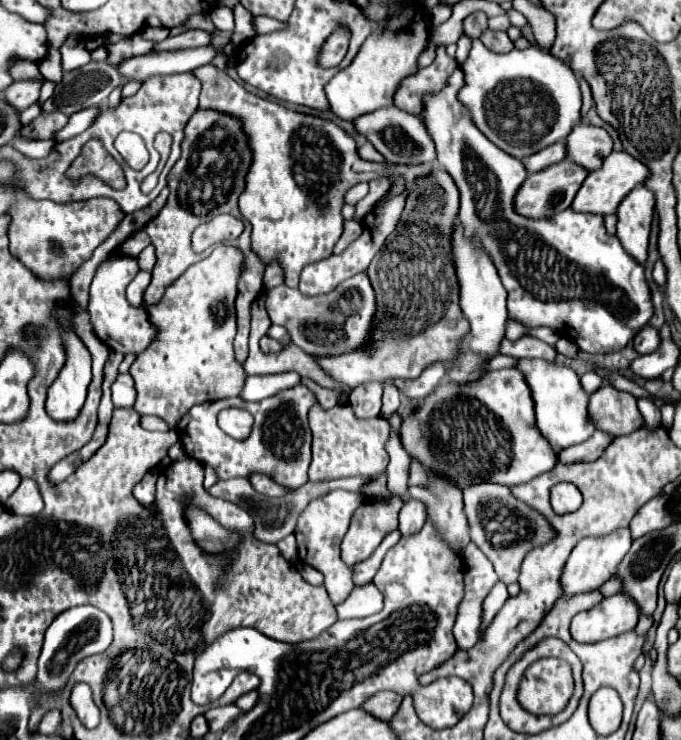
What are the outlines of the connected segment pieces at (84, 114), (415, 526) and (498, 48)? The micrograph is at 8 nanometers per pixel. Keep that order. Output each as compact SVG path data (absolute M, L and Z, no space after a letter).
M87 108L87 110L81 110L79 114L73 114L69 118L69 122L61 130L55 132L53 140L55 142L63 142L63 140L69 140L69 138L81 134L83 130L87 130L93 124L95 116L97 116L97 108Z
M409 498L399 512L399 530L401 534L413 534L415 530L419 530L419 526L423 526L425 520L427 520L425 504L415 498Z
M485 30L483 36L481 36L481 42L489 48L489 50L495 50L497 54L505 54L505 52L511 52L513 42L509 40L507 32L493 32L493 30Z

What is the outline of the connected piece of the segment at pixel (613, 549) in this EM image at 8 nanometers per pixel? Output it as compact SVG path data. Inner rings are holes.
M619 528L611 534L605 536L589 536L583 538L575 550L571 552L571 558L567 560L565 568L563 568L563 578L561 578L561 586L565 590L565 594L583 594L583 592L593 592L597 590L603 582L607 582L609 578L613 578L615 574L615 566L619 566L619 562L623 560L623 556L627 554L627 550L631 548L631 532L629 528Z

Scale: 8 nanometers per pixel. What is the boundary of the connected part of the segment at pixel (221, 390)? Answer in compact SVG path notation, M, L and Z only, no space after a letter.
M217 246L205 260L187 268L179 280L175 280L159 304L147 308L153 326L157 328L155 340L137 354L137 360L131 366L131 376L135 380L137 400L135 410L139 414L153 414L163 418L171 428L177 426L179 418L195 404L237 396L243 388L245 374L239 362L233 356L233 338L237 332L235 326L235 298L237 298L237 280L241 274L241 250L233 246Z

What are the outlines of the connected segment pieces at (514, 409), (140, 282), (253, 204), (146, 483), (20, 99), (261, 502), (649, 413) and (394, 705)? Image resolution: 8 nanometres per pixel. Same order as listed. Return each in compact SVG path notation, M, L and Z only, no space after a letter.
M515 368L487 372L483 378L467 384L441 382L409 416L403 416L399 438L411 458L415 458L427 474L453 482L459 490L481 482L517 486L551 470L557 464L557 454L535 426L535 410L531 390L523 374Z
M139 270L137 276L133 278L133 282L127 286L127 300L133 306L143 306L143 294L145 294L149 282L151 282L151 274Z
M213 64L199 67L195 76L202 84L199 106L235 114L247 130L253 164L251 174L247 174L245 192L239 196L239 208L243 218L253 226L251 250L265 266L277 260L289 288L297 288L303 266L331 256L333 246L343 232L343 194L351 186L371 182L375 178L389 178L395 184L403 178L409 188L437 168L435 164L409 166L361 160L353 138L333 122L299 114L271 100L263 100L253 92L247 92Z
M151 470L143 476L143 480L133 488L133 496L143 504L143 506L149 506L153 500L155 500L155 482L157 482L157 476L159 476L159 470Z
M13 82L5 90L5 102L13 106L17 112L23 112L33 102L37 102L39 90L41 90L39 82Z
M229 478L229 480L219 480L215 486L209 488L209 494L215 498L223 498L227 502L237 504L239 508L243 508L245 512L249 512L255 520L255 534L261 542L271 542L277 544L279 540L283 540L285 536L293 534L295 530L295 522L299 518L299 514L303 512L303 508L307 506L307 502L311 502L311 498L319 498L331 490L351 490L351 492L359 492L361 486L365 482L369 482L371 478L339 478L339 480L329 480L329 482L307 482L301 488L297 488L295 492L283 496L283 498L267 498L259 492L253 490L253 486L249 484L247 478Z
M639 398L639 400L637 400L637 406L639 406L639 410L641 410L641 414L643 414L643 418L645 418L645 422L647 422L649 426L661 424L659 408L657 408L653 402L649 402L647 398Z
M379 692L379 694L371 696L367 702L363 702L361 708L363 708L367 714L371 714L373 718L383 720L383 722L389 722L389 720L393 718L393 714L397 712L401 700L403 700L403 698L399 698L399 696L393 694L393 692Z

